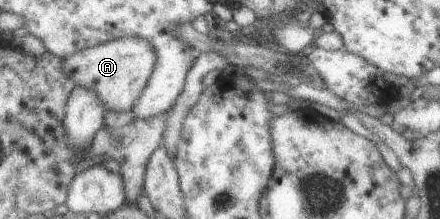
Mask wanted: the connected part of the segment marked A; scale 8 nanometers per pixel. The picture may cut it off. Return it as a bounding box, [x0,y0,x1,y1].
[60,38,154,114]

